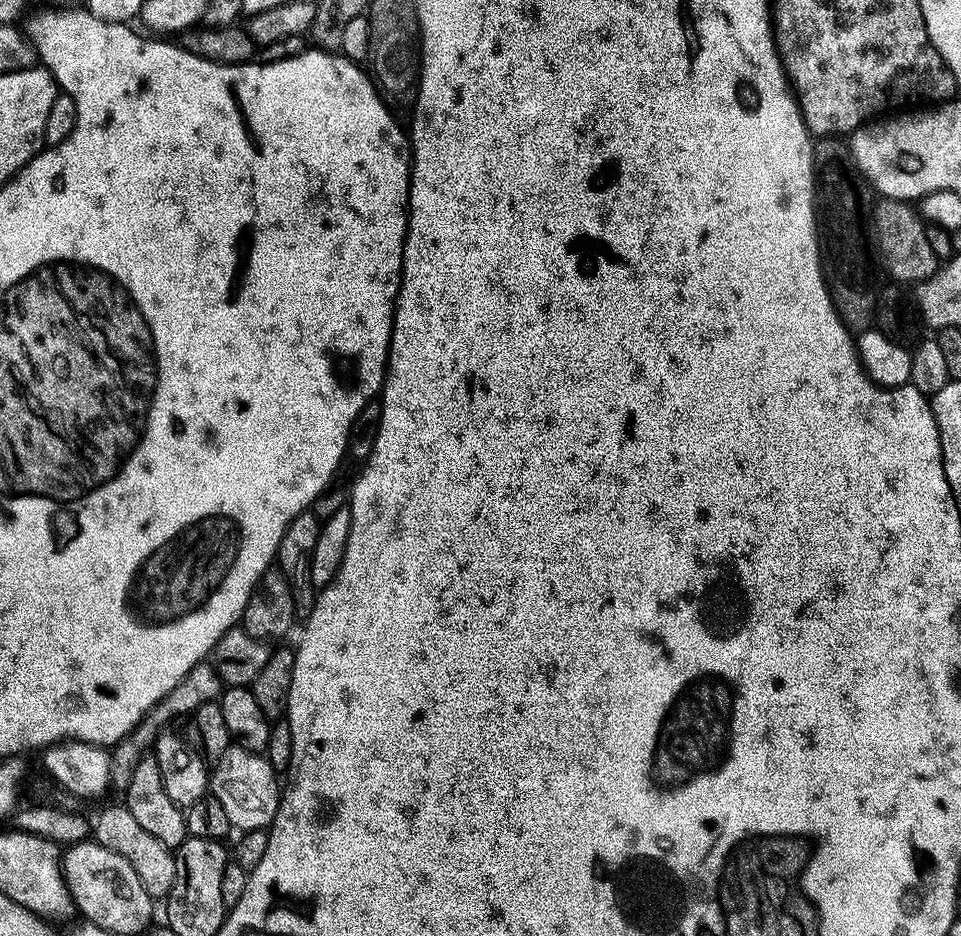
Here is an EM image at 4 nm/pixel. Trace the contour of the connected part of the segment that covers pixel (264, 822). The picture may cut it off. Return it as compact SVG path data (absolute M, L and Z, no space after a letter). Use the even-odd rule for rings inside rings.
M233 746L215 765L214 795L218 802L222 802L222 810L226 810L226 818L230 818L237 833L271 829L278 818L282 780L276 777L276 768L268 758L267 755Z

